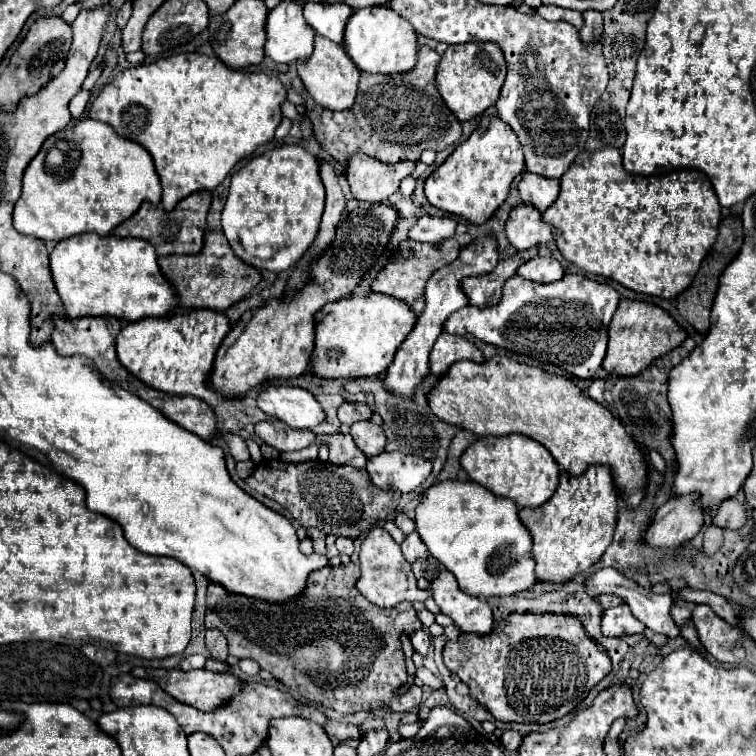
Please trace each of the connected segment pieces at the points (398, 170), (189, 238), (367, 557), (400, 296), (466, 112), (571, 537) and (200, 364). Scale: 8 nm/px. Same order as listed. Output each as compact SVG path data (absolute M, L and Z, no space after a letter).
M355 154L347 166L347 180L353 198L369 204L381 204L399 190L401 180L413 170L415 164L409 160L383 164L367 154Z
M193 192L191 196L183 198L175 210L165 212L159 204L141 204L141 208L125 220L121 226L117 226L115 234L119 238L125 236L137 236L153 244L157 256L167 256L167 254L197 254L203 246L203 236L205 236L205 216L211 206L211 194L209 192Z
M377 526L365 536L365 540L361 542L359 558L361 558L361 576L357 580L357 590L373 604L377 604L381 608L391 608L403 600L425 602L431 596L429 592L425 592L417 586L417 580L411 572L411 564L405 562L399 544L391 538L391 534L385 528Z
M455 238L445 242L445 246L441 246L441 250L433 250L433 246L425 246L421 242L417 244L413 240L403 240L397 246L397 254L375 274L369 290L371 292L381 292L381 294L387 294L387 296L393 296L393 298L405 302L419 316L423 306L425 306L425 298L423 298L425 282L431 278L431 274L435 270L439 270L447 264L453 264L459 256L459 250L461 250L461 246Z
M471 42L471 44L455 44L447 46L437 66L437 90L449 110L457 116L459 122L471 120L477 114L485 112L499 98L499 90L503 86L507 72L507 62L493 42Z
M589 466L585 470L585 474L581 474L581 476L569 476L563 472L559 478L559 486L557 486L555 494L551 496L551 500L539 508L521 508L519 518L533 538L537 580L553 582L553 584L567 582L573 576L591 568L603 556L603 552L607 550L607 546L613 540L613 532L615 532L615 524L617 524L617 490L613 484L613 476L611 476L609 468L605 468L605 466L601 466L601 468Z
M189 310L163 318L143 318L129 322L119 332L117 356L121 364L147 386L171 394L193 394L205 400L209 406L217 406L223 402L223 398L209 390L207 376L213 368L215 352L229 328L229 318L225 312L217 310Z

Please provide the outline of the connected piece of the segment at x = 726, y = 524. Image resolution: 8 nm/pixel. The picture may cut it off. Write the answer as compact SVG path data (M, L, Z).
M729 498L729 500L723 500L717 510L715 510L715 518L713 518L713 524L719 526L719 528L731 528L731 530L739 530L747 520L747 514L745 514L745 506L739 504L737 500Z

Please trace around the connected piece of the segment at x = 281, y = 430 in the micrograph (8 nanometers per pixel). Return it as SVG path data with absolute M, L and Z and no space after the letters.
M265 420L255 424L255 434L279 452L301 450L315 440L315 434L311 430L293 430L279 420Z

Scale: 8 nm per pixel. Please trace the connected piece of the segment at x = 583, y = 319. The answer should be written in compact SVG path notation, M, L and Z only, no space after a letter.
M567 274L551 284L535 284L531 280L525 280L521 276L511 276L505 286L503 286L503 298L497 306L487 308L487 310L479 310L473 306L465 306L457 312L453 312L447 320L443 330L449 334L457 334L457 336L475 336L481 342L517 352L517 354L525 354L533 360L539 362L547 362L547 364L555 364L565 368L569 374L587 380L593 378L605 358L605 350L607 350L607 328L609 322L617 310L619 304L619 292L615 288L611 288L609 284L597 282L597 280L589 280L585 276L579 274Z

